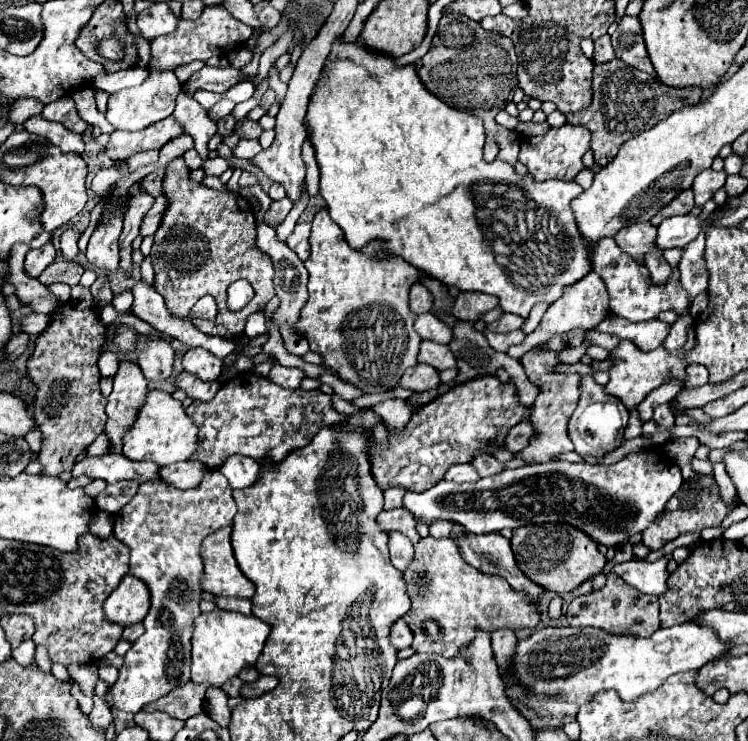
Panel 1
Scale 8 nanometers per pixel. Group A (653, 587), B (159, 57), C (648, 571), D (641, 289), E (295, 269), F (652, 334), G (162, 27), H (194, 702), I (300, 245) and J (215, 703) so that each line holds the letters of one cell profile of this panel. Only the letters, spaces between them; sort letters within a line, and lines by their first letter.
A C
B
D
E
F
G
H
I
J

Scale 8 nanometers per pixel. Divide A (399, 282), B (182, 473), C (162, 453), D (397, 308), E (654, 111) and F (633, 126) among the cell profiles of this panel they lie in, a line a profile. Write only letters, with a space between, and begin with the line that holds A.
A D
B
C
E F

